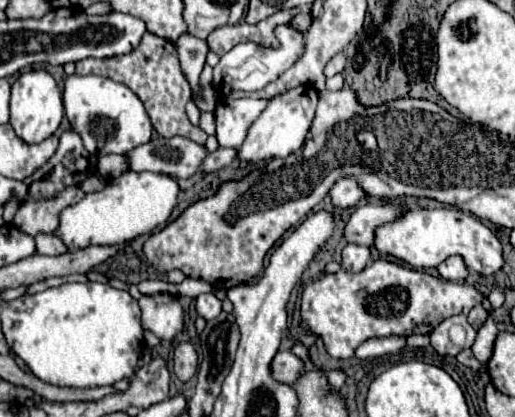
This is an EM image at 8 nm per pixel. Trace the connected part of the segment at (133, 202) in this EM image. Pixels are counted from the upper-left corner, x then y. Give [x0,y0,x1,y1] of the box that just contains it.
[55,171,179,251]

